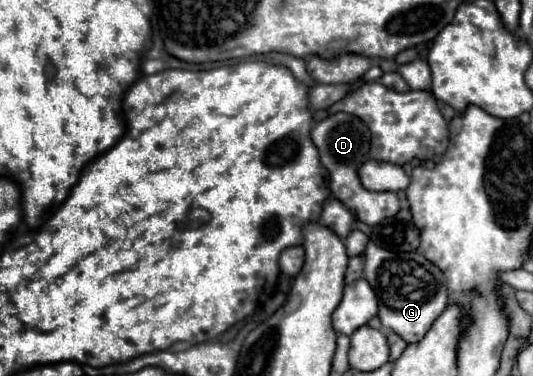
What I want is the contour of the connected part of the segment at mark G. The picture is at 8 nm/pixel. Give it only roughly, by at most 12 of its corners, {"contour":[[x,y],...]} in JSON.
{"contour":[[369,243],[381,325],[421,341],[449,305],[441,269]]}

